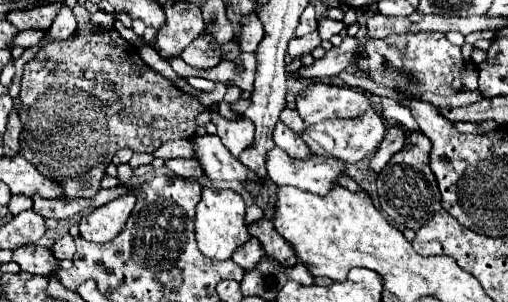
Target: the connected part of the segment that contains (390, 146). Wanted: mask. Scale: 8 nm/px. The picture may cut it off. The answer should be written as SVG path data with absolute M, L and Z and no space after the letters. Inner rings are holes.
M397 124L397 126L393 126L393 128L387 132L387 136L385 136L385 140L381 142L377 154L373 156L373 160L371 160L371 170L381 172L381 168L385 168L385 164L389 162L389 158L391 158L395 152L399 152L399 150L403 148L403 144L405 144L405 128L403 128L401 124Z

